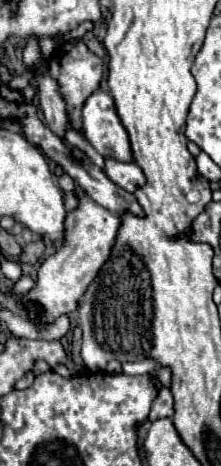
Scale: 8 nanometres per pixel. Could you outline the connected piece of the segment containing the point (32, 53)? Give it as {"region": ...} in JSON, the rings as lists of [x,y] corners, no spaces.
{"region":[[[28,38],[26,46],[24,46],[24,62],[26,62],[26,66],[36,64],[40,58],[42,58],[42,54],[40,54],[40,48],[38,48],[36,38]]]}

